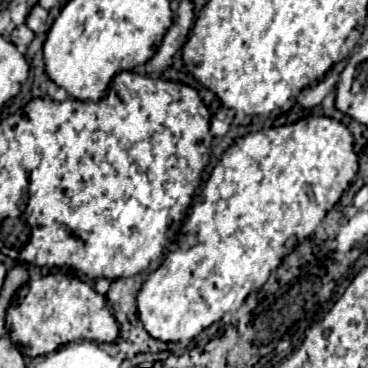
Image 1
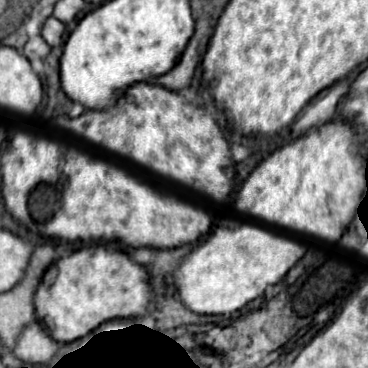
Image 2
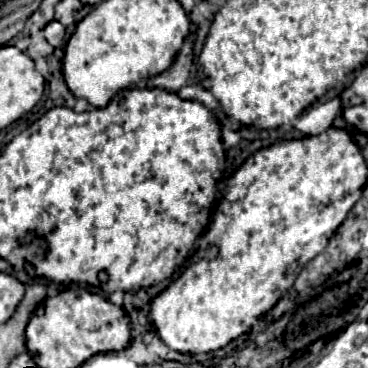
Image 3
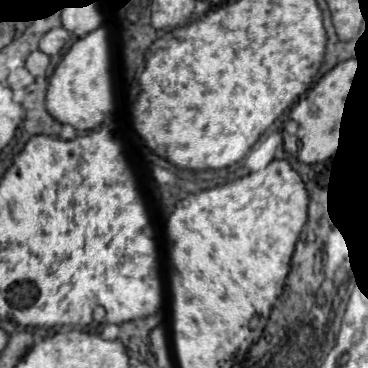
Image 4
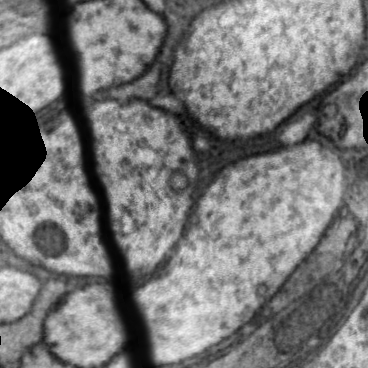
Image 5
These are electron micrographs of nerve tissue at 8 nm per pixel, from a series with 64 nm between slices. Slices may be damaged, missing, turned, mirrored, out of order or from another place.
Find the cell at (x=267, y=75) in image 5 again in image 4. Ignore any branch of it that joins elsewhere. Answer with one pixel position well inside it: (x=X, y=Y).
(x=213, y=87)

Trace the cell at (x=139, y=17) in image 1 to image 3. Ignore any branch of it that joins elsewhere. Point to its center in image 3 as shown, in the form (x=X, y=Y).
(x=135, y=35)

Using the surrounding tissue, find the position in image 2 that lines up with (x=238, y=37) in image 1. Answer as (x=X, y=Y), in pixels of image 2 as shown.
(x=261, y=41)

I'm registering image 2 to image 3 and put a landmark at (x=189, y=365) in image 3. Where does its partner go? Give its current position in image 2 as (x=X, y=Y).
(x=204, y=327)

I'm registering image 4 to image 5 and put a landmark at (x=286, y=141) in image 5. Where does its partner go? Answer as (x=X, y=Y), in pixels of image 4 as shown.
(x=250, y=170)

